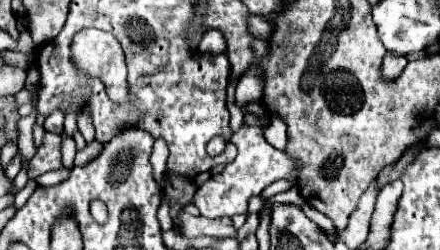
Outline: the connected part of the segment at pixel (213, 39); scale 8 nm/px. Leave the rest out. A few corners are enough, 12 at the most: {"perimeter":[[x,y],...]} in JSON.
{"perimeter":[[209,30],[197,54],[225,52],[225,40],[217,30]]}

